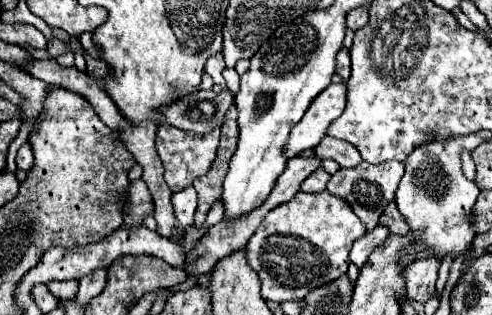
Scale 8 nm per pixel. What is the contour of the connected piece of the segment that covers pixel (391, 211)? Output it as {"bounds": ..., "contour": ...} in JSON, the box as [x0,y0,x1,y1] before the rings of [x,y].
{"bounds":[380,202,410,234],"contour":[[[390,202],[388,206],[386,206],[386,210],[384,210],[384,214],[380,216],[380,224],[384,224],[384,226],[388,226],[388,230],[392,232],[392,234],[406,234],[410,228],[408,228],[408,224],[404,222],[404,216],[398,212],[398,208],[396,208],[396,202]]]}

